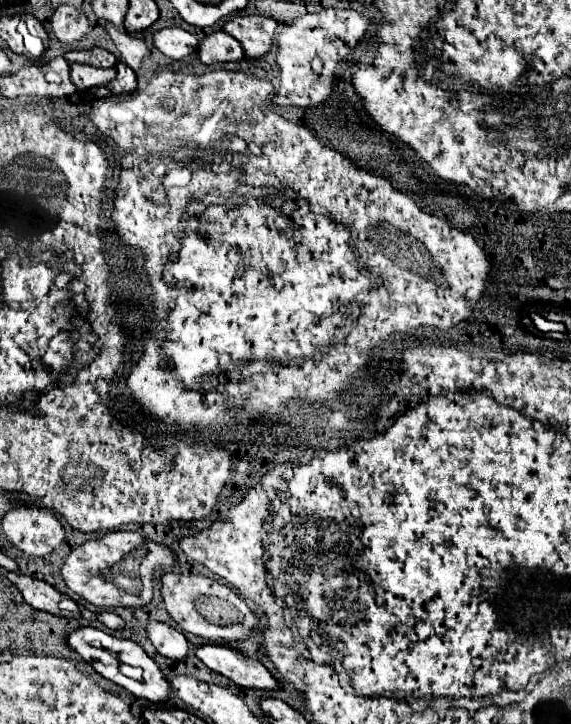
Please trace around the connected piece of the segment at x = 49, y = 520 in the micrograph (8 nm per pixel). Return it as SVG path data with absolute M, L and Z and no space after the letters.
M13 508L1 520L7 540L29 556L47 556L63 540L65 530L51 510Z

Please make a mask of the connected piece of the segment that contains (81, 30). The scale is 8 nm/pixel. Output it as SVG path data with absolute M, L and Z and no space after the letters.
M59 6L51 16L51 30L61 44L73 44L89 32L89 22L75 6Z

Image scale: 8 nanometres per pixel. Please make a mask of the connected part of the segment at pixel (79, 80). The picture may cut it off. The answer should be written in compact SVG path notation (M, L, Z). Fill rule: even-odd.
M69 64L71 82L77 90L89 90L113 80L113 68L95 68L89 64Z

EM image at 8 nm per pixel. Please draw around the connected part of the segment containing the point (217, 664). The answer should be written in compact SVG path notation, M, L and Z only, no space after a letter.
M203 644L195 650L195 656L213 672L233 680L243 688L275 690L277 680L259 662L247 658L243 652L223 646L223 644Z

